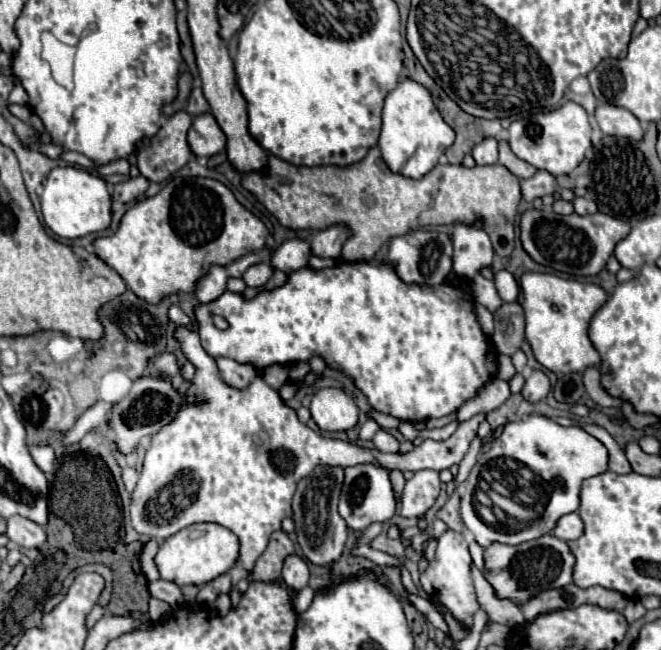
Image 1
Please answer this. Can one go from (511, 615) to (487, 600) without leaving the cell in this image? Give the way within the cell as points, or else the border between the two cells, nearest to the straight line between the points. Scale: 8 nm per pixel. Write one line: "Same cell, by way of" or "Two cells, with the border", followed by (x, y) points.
Same cell, by way of (499, 611)

